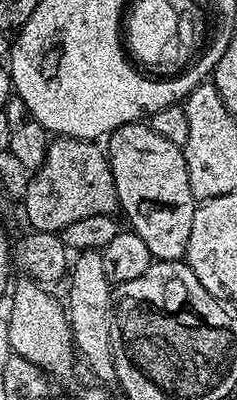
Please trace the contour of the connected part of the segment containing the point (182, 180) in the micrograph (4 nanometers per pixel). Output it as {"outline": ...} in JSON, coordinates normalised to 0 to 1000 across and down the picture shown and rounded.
{"outline":[[[608,303],[519,310],[456,338],[451,393],[494,473],[494,513],[527,533],[540,573],[620,610],[650,648],[738,655],[776,648],[789,600],[806,590],[797,513],[823,503],[806,450],[789,440],[768,368],[688,350],[641,313]]]}

